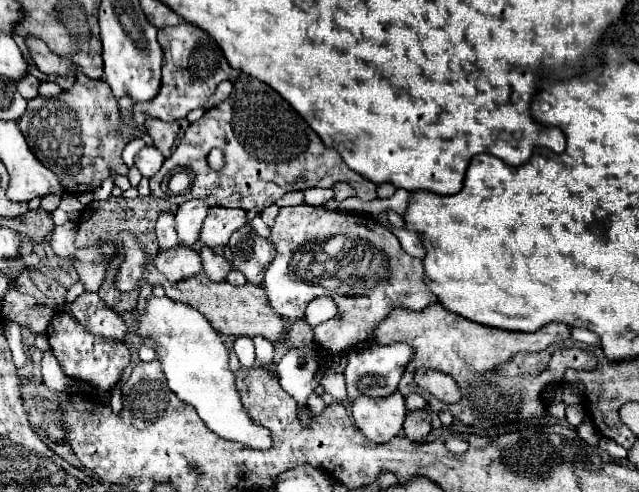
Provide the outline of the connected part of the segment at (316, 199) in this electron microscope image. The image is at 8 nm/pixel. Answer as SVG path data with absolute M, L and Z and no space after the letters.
M306 189L306 203L310 205L324 205L326 201L334 199L334 191L332 189Z

